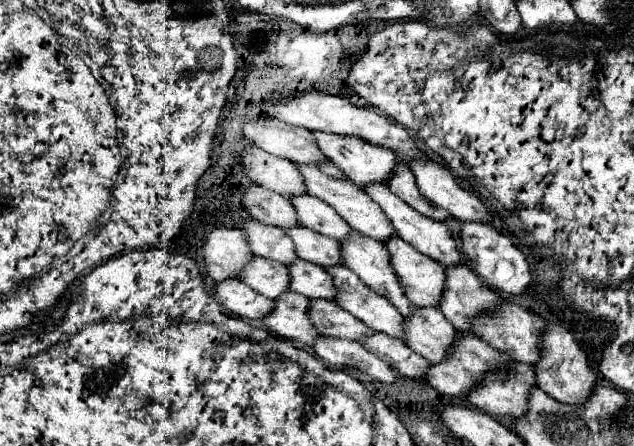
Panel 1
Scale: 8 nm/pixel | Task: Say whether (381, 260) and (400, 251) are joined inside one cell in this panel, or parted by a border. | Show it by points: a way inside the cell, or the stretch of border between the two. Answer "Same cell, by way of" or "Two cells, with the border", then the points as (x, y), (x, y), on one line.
Two cells, with the border (384, 243), (387, 250), (391, 253), (391, 264), (401, 281), (407, 298), (418, 307)

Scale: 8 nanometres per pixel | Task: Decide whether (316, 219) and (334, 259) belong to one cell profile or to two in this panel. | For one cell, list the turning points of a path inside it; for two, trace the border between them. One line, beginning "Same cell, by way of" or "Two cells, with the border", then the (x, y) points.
Two cells, with the border (300, 225), (311, 228), (311, 230), (319, 232), (320, 235), (328, 236), (342, 243)

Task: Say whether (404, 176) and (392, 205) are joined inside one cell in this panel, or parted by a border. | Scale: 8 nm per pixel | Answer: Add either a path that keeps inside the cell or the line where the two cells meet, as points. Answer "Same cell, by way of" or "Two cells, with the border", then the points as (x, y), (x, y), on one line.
Two cells, with the border (386, 186), (389, 187), (393, 194), (399, 196), (403, 202), (406, 202), (419, 214), (443, 223)

